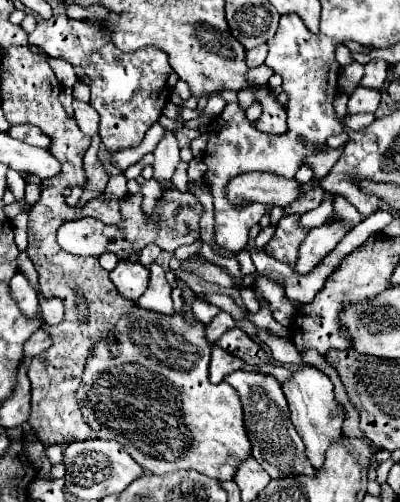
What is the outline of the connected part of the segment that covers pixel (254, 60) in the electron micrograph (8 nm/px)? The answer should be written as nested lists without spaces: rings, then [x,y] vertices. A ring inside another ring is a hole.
[[[259,45],[259,47],[251,49],[251,51],[247,51],[245,63],[247,63],[247,67],[253,69],[253,67],[263,65],[265,63],[265,57],[267,57],[267,45]]]

